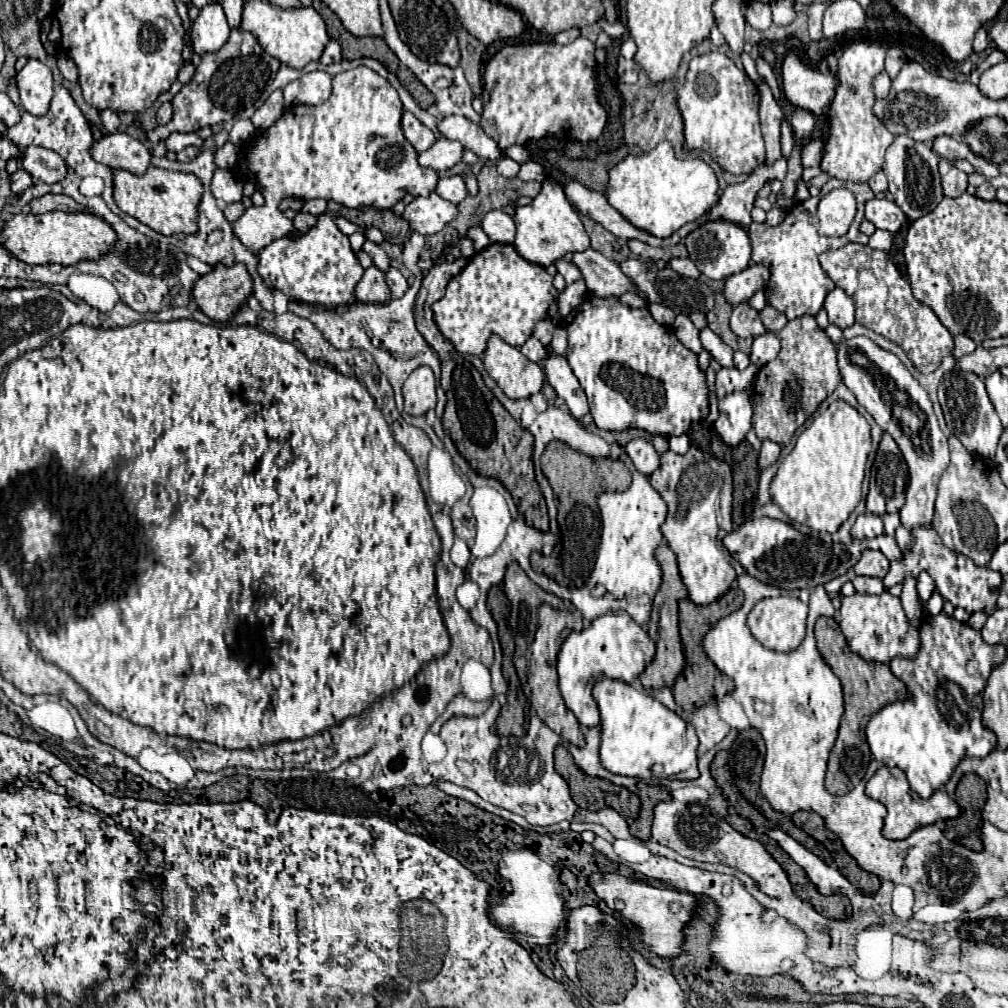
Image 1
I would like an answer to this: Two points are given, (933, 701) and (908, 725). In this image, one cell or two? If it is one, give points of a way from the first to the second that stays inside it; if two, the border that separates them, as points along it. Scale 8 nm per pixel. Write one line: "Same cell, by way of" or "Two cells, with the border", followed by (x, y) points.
Same cell, by way of (923, 717)

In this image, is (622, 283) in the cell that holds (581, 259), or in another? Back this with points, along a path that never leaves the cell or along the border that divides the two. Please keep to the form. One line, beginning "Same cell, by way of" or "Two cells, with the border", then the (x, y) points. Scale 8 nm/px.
Same cell, by way of (602, 273)

